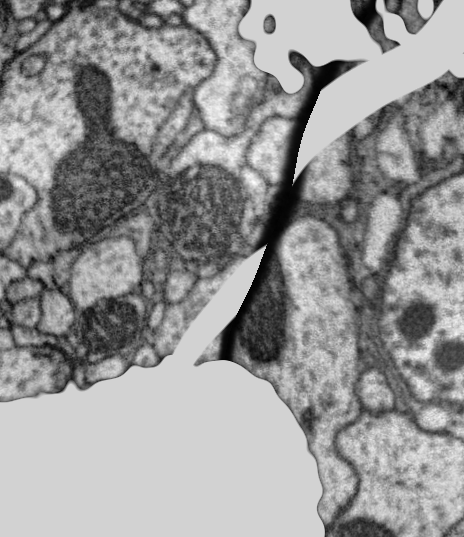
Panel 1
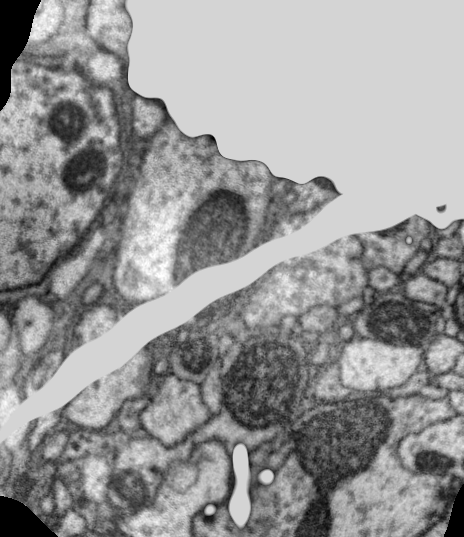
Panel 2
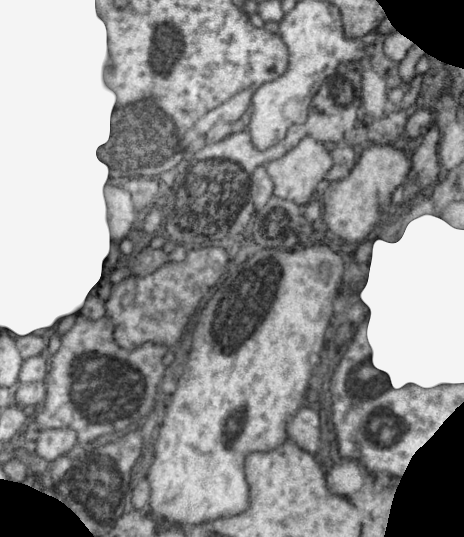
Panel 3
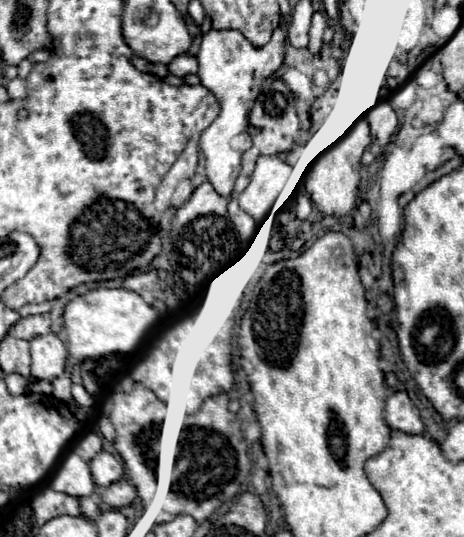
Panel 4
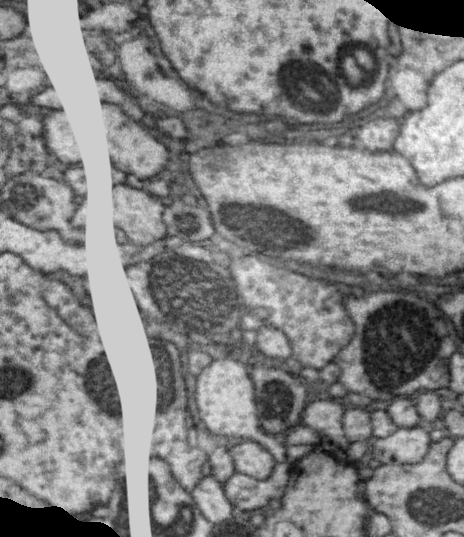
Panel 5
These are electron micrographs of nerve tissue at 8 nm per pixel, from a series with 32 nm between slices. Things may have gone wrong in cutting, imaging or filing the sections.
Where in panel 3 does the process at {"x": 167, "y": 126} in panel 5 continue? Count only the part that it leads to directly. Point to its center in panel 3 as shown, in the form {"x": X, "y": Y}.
{"x": 364, "y": 252}

